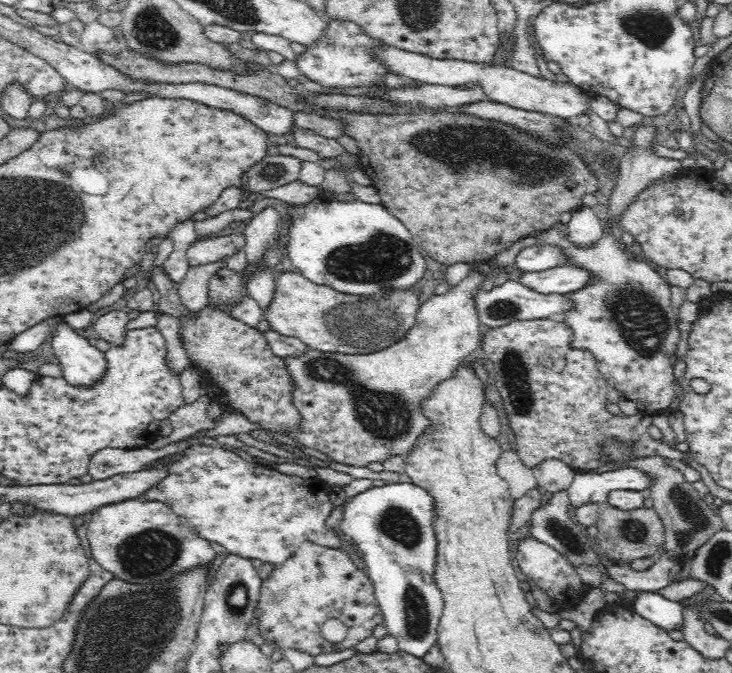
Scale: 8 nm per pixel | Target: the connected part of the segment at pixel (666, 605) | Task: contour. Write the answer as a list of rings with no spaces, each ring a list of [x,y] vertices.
[[[653,590],[634,591],[636,591],[636,600],[630,605],[634,612],[666,631],[680,631],[680,624],[682,624],[680,603],[668,600]]]

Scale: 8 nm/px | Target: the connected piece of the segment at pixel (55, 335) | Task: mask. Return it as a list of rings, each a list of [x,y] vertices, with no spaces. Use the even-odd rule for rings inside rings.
[[[65,321],[52,325],[49,341],[55,360],[70,384],[88,386],[104,372],[106,361],[102,351]]]

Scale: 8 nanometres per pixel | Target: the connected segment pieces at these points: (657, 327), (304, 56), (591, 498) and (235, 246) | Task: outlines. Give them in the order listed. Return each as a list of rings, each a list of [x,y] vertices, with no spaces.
[[[603,221],[603,231],[594,242],[590,242],[590,244],[586,244],[586,246],[579,246],[579,244],[573,244],[571,240],[567,237],[567,226],[562,222],[558,222],[556,226],[552,226],[550,230],[547,232],[535,232],[532,234],[532,237],[538,240],[538,244],[550,245],[556,247],[556,249],[560,250],[562,253],[562,257],[566,257],[566,261],[568,264],[574,265],[574,267],[580,267],[582,271],[586,271],[588,273],[588,282],[584,284],[584,286],[580,286],[580,288],[576,288],[576,290],[570,290],[570,292],[562,292],[562,297],[566,297],[566,301],[568,301],[568,306],[566,306],[566,310],[559,315],[559,319],[562,322],[566,323],[568,327],[570,327],[570,331],[572,331],[572,344],[576,348],[582,348],[584,350],[590,351],[594,355],[594,361],[596,361],[596,365],[598,365],[598,370],[602,373],[602,376],[605,378],[608,386],[614,387],[620,392],[622,392],[624,398],[633,399],[636,401],[637,406],[641,413],[654,414],[654,413],[669,413],[672,408],[672,404],[674,398],[678,396],[678,383],[676,382],[676,378],[673,373],[674,366],[674,353],[676,352],[677,343],[680,340],[680,327],[677,325],[678,316],[676,315],[676,310],[672,303],[670,302],[670,287],[664,281],[664,278],[652,268],[649,261],[647,259],[638,259],[634,255],[630,254],[628,250],[621,249],[620,245],[616,240],[614,240],[614,236],[610,234],[610,232],[605,232],[605,226]]]
[[[332,20],[327,23],[326,32],[320,42],[306,47],[306,51],[300,53],[295,62],[302,75],[326,88],[359,88],[370,85],[371,81],[389,78],[389,75],[396,77],[398,74],[392,74],[382,63],[376,63],[370,58],[365,50],[368,44],[380,44],[380,41],[362,34],[354,23]]]
[[[612,467],[612,470],[605,472],[576,471],[574,476],[572,476],[572,483],[564,492],[568,494],[569,505],[581,507],[589,503],[606,504],[608,494],[612,490],[630,489],[644,492],[648,486],[648,477],[646,477],[640,470],[628,467]]]
[[[230,228],[216,236],[200,238],[186,250],[186,256],[189,264],[204,265],[219,262],[241,250],[242,246],[244,246],[244,237],[240,233],[240,228],[238,230]]]

